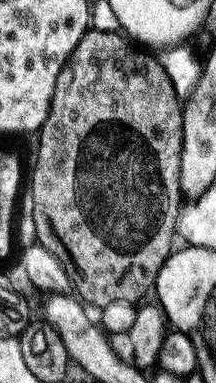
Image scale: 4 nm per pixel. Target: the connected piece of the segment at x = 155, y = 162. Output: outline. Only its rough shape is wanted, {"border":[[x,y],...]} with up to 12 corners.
{"border":[[88,30],[27,171],[36,242],[100,309],[175,247],[181,108]]}

